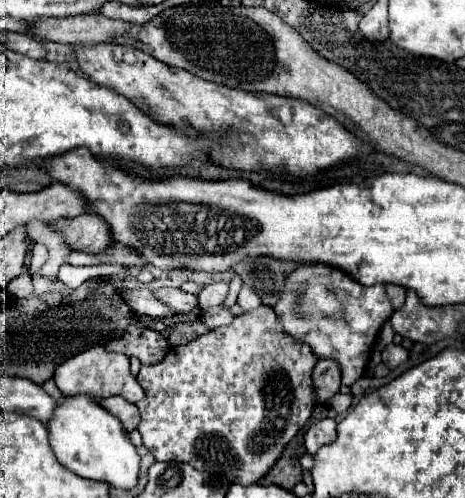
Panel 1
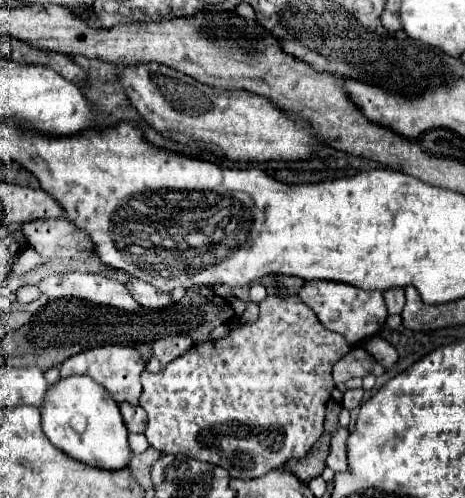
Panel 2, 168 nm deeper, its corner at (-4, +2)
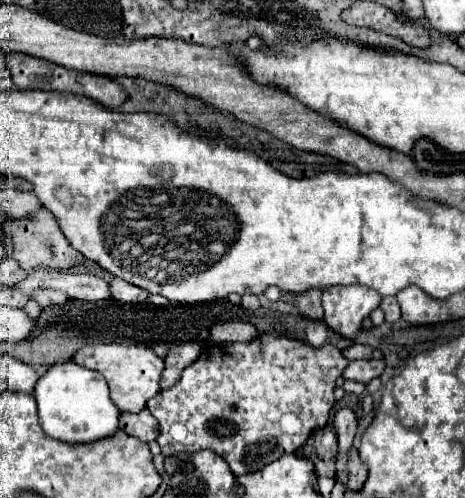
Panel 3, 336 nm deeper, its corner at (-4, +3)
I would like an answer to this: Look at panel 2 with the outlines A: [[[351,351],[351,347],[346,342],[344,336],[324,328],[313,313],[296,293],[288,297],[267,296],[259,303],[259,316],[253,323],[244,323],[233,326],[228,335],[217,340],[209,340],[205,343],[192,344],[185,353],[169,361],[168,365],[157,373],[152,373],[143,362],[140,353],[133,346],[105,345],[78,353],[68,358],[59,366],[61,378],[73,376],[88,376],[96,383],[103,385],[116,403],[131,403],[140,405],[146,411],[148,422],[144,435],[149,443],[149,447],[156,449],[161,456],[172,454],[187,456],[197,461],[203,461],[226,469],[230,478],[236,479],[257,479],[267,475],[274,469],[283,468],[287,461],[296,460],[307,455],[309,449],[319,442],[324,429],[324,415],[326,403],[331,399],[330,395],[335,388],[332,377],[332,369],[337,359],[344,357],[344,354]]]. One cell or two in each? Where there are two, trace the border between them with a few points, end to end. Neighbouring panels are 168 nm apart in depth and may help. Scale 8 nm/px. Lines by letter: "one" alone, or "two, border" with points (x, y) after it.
A: two, border (146, 367), (139, 377), (142, 388), (138, 400), (139, 404)

